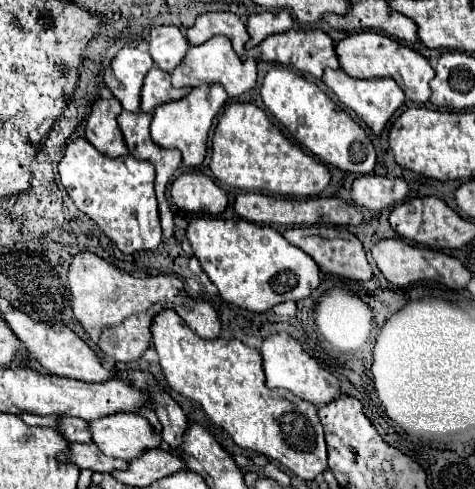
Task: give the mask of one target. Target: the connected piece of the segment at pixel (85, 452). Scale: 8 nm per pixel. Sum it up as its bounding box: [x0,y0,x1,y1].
[58,444,128,472]

